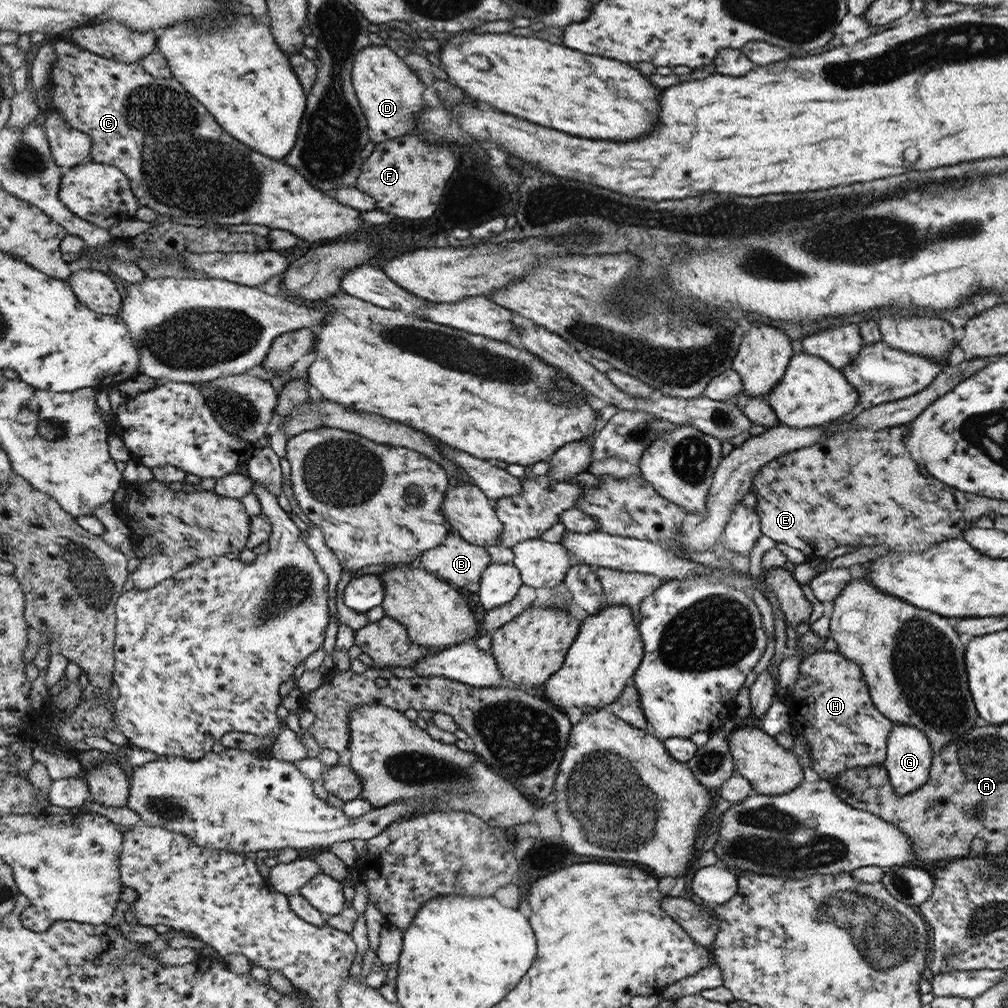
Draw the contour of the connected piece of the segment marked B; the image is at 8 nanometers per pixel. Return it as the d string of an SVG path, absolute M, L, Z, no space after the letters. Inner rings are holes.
M458 532L448 533L440 547L427 550L416 562L452 587L478 592L480 578L491 564L487 548L468 544Z

